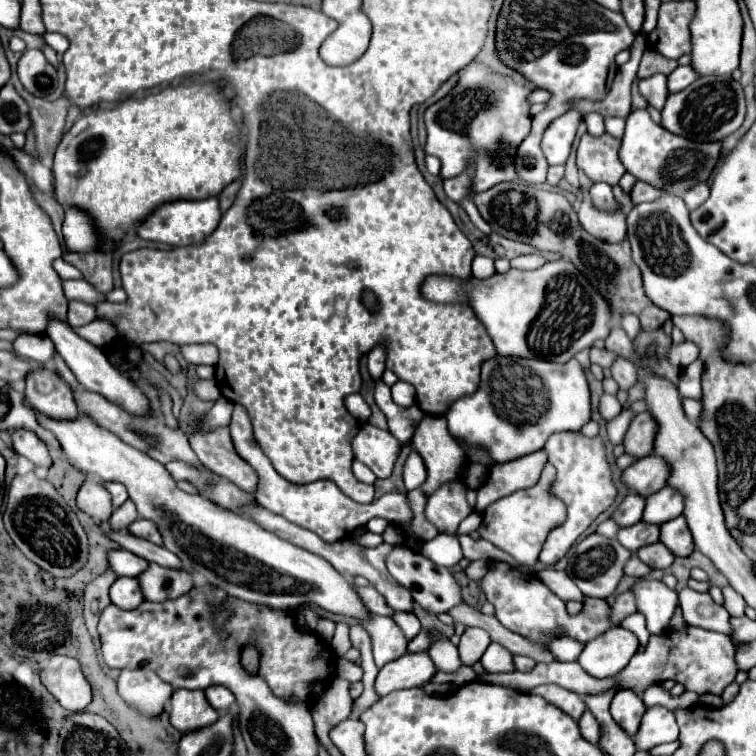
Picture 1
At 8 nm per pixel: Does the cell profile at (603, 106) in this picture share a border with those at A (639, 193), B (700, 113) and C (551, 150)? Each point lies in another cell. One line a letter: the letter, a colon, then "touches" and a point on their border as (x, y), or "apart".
A: apart
B: apart
C: touches (577, 110)

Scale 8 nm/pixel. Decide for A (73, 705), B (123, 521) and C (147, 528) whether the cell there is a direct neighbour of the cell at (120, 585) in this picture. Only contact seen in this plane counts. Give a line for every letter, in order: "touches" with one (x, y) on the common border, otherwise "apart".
A: apart
B: apart
C: apart

